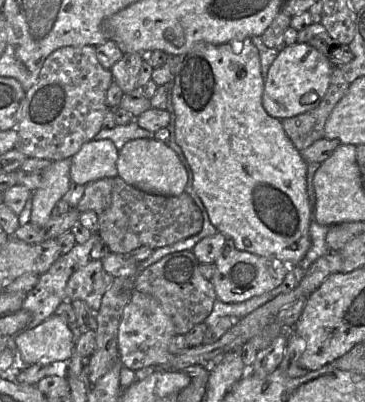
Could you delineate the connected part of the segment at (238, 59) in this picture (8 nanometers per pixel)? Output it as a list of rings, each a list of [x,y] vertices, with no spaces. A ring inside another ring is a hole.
[[[250,37],[245,38],[242,43],[231,41],[229,43],[224,44],[210,44],[210,43],[199,43],[195,45],[188,53],[185,55],[180,55],[181,61],[176,66],[175,72],[173,74],[173,79],[171,83],[164,84],[162,86],[167,86],[167,108],[166,110],[170,113],[170,117],[173,116],[173,122],[174,122],[174,135],[175,135],[175,141],[178,144],[178,146],[182,149],[182,152],[192,170],[193,173],[193,188],[198,197],[201,199],[203,205],[206,208],[207,214],[209,216],[209,220],[211,224],[217,229],[218,232],[221,232],[226,238],[232,239],[234,242],[235,247],[237,250],[245,251],[249,253],[253,253],[259,256],[267,257],[267,258],[274,258],[278,259],[280,261],[285,262],[287,265],[292,267],[292,265],[298,265],[302,262],[304,257],[306,256],[307,251],[309,250],[311,246],[311,240],[310,240],[310,233],[309,233],[309,226],[311,221],[311,206],[309,203],[309,198],[307,194],[307,169],[308,165],[307,162],[302,158],[300,151],[296,149],[294,144],[291,142],[291,140],[286,135],[282,121],[278,118],[273,118],[270,116],[264,109],[262,104],[262,95],[264,91],[264,78],[262,76],[261,72],[261,64],[260,64],[260,55],[258,49],[253,45],[253,42]]]

